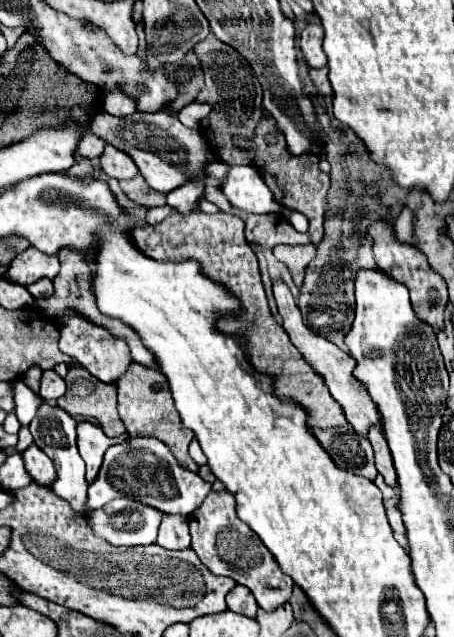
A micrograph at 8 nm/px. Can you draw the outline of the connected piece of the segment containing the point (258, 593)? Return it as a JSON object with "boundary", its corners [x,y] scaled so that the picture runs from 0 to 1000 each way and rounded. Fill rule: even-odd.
{"boundary":[[[463,772],[454,788],[414,813],[423,860],[436,876],[454,885],[454,892],[480,904],[507,904],[533,920],[546,920],[559,932],[573,954],[599,961],[626,951],[639,936],[648,914],[617,892],[595,863],[577,854],[577,848],[520,810],[515,779],[507,772]]]}

